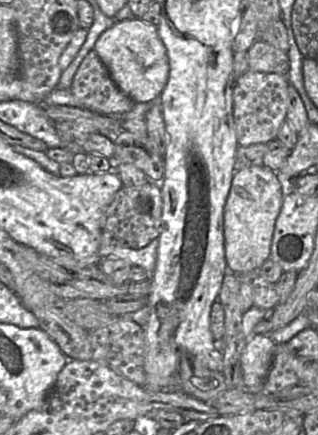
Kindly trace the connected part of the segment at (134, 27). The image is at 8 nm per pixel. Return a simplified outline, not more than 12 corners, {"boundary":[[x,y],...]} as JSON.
{"boundary":[[116,22],[94,51],[134,103],[152,103],[168,81],[157,25]]}

